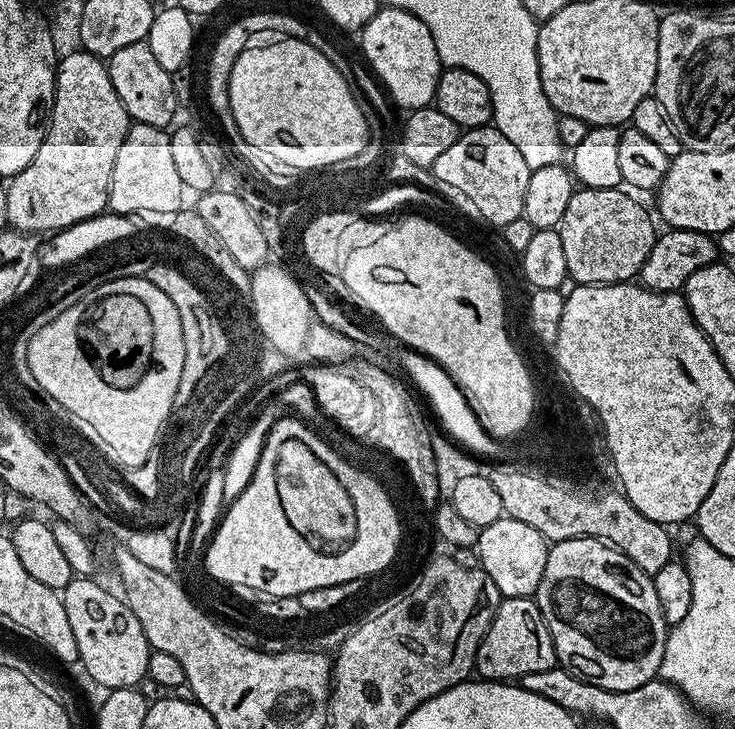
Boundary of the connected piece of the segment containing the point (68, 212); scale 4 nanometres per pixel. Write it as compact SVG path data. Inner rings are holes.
M75 51L65 60L63 57L56 69L56 97L47 117L48 131L44 134L38 154L34 154L26 170L11 177L6 184L8 224L18 232L55 234L84 219L99 216L108 208L108 191L114 174L114 158L118 158L118 150L128 133L130 117L126 106L122 106L118 98L118 90L114 90L114 82L110 82L107 63L89 52Z

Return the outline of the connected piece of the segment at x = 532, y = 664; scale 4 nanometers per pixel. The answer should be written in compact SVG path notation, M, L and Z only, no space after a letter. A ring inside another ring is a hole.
M527 596L501 599L494 622L490 622L490 630L486 630L478 646L475 675L484 682L516 682L526 674L538 674L538 670L550 670L557 664L552 635L535 599Z

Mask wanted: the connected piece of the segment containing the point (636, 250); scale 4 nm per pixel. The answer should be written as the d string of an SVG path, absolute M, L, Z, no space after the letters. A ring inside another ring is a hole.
M581 187L573 191L558 231L562 238L562 251L566 253L566 270L576 284L622 284L639 277L642 262L650 258L658 228L652 225L647 210L631 195L635 196L623 187Z

